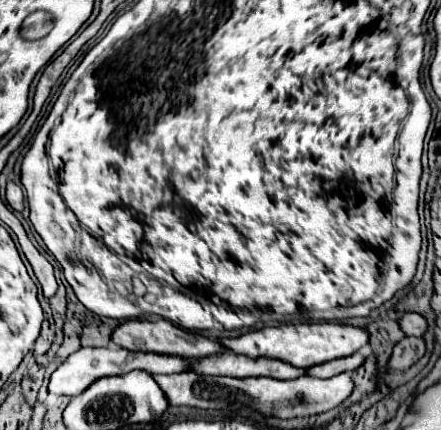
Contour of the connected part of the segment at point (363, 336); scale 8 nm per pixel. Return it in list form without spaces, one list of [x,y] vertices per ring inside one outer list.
[[[297,323],[297,325],[279,325],[279,327],[265,327],[261,331],[251,331],[239,335],[235,339],[221,339],[225,347],[233,353],[243,353],[249,357],[273,357],[295,367],[313,367],[331,359],[349,357],[359,351],[363,345],[369,343],[369,331],[365,327],[341,325],[341,323]]]

